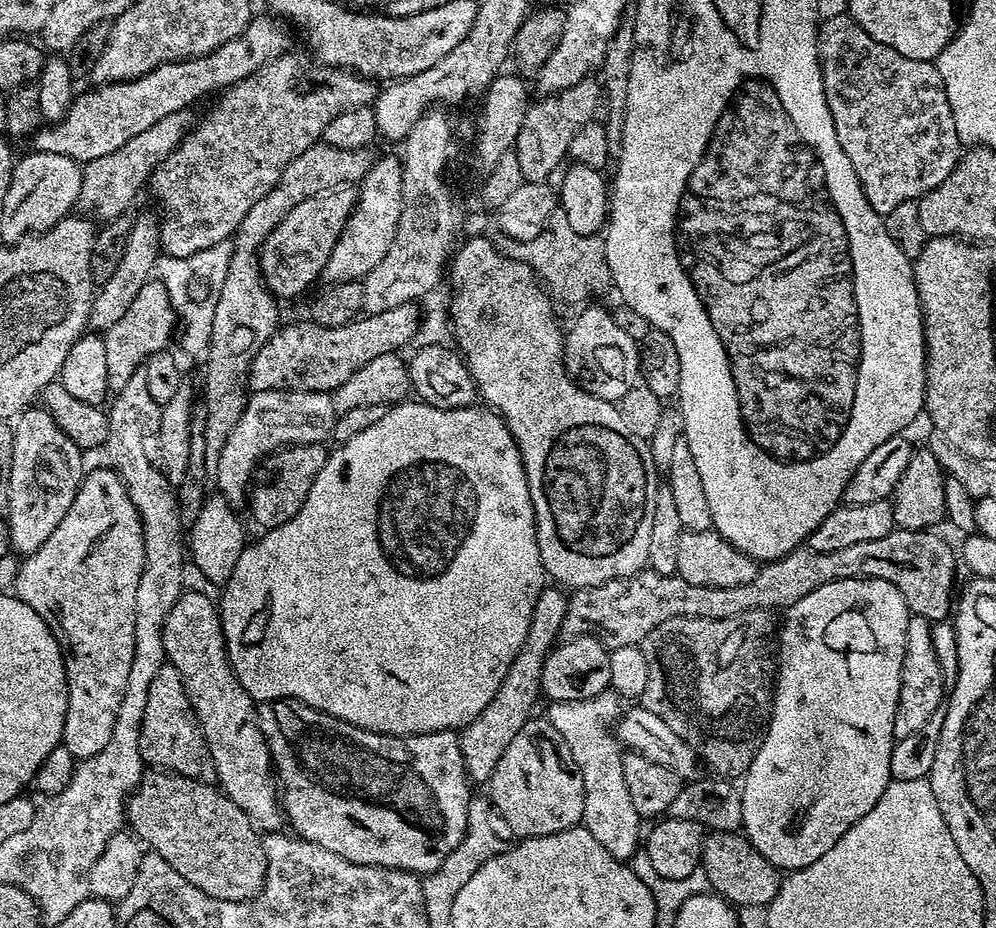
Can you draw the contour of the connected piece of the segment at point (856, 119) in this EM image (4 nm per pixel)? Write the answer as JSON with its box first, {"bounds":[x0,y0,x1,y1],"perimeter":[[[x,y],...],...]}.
{"bounds":[816,14,962,218],"perimeter":[[[847,14],[819,25],[816,49],[820,55],[826,102],[838,134],[838,146],[842,146],[846,158],[850,158],[850,166],[854,166],[854,174],[872,209],[883,218],[894,210],[894,206],[917,201],[930,190],[942,186],[960,160],[962,145],[954,126],[950,98],[946,98],[946,86],[935,63],[898,54],[898,50],[870,38],[870,34],[866,34],[866,30],[862,30],[862,26]]]}

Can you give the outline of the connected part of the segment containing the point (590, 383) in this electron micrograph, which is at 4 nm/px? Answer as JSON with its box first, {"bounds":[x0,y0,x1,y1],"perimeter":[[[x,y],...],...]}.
{"bounds":[564,302,640,398],"perimeter":[[[592,302],[587,307],[581,307],[576,325],[567,329],[564,364],[572,379],[584,391],[595,396],[618,398],[632,388],[634,378],[640,375],[640,354],[636,351],[638,344],[622,330],[622,326],[618,326],[615,315],[596,304],[599,303]]]}

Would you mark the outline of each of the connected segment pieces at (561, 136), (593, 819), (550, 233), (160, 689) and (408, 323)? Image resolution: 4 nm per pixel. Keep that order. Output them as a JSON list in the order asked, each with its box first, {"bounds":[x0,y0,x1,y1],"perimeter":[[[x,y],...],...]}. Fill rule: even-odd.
[{"bounds":[514,77,602,184],"perimeter":[[[588,77],[562,91],[547,93],[540,99],[529,105],[522,130],[518,130],[514,149],[518,166],[521,167],[521,178],[529,184],[545,183],[549,179],[548,175],[565,163],[563,160],[568,156],[568,147],[574,134],[578,134],[583,126],[593,123],[599,104],[601,107],[602,88],[597,79]]]},{"bounds":[546,699,642,861],"perimeter":[[[597,699],[595,700],[579,700],[578,702],[558,702],[551,701],[547,706],[548,712],[546,712],[546,718],[550,722],[552,726],[554,726],[554,730],[558,731],[558,734],[562,734],[562,736],[566,739],[566,744],[571,750],[571,754],[574,756],[574,762],[579,766],[579,772],[582,774],[583,786],[584,786],[584,802],[583,802],[583,818],[581,823],[583,827],[586,827],[590,830],[590,834],[597,838],[598,842],[602,843],[602,846],[606,847],[606,850],[610,851],[612,857],[616,857],[619,860],[629,861],[633,854],[639,849],[640,844],[638,844],[638,838],[640,836],[640,824],[642,824],[642,818],[637,813],[637,810],[634,808],[634,802],[631,801],[630,790],[626,787],[625,775],[622,771],[622,762],[624,757],[624,752],[622,746],[617,738],[617,735],[613,732],[612,725],[615,721],[616,714],[613,714],[614,710],[612,707],[606,704],[600,704],[604,702],[599,702]]]},{"bounds":[506,214,614,306],"perimeter":[[[563,214],[557,215],[550,221],[544,232],[538,234],[538,238],[512,242],[507,246],[509,247],[506,248],[507,255],[531,266],[536,271],[537,277],[557,297],[560,295],[562,299],[576,304],[575,306],[583,305],[593,298],[600,298],[596,296],[602,295],[603,292],[613,291],[614,285],[610,266],[606,262],[603,235],[578,234],[570,227],[570,222],[566,222]]]},{"bounds":[140,662,216,782],"perimeter":[[[165,662],[150,682],[150,694],[146,694],[146,714],[142,714],[140,753],[149,769],[185,776],[205,782],[215,781],[216,771],[210,758],[200,723],[190,706],[190,698],[182,686],[182,678],[174,666]]]},{"bounds":[247,303,421,392],"perimeter":[[[415,303],[394,306],[394,310],[382,310],[361,315],[342,325],[320,325],[304,318],[301,324],[280,326],[271,338],[253,355],[253,362],[248,367],[247,387],[252,392],[327,392],[336,391],[354,370],[362,370],[366,362],[379,358],[382,354],[399,353],[408,343],[416,340],[420,328],[421,309]]]}]

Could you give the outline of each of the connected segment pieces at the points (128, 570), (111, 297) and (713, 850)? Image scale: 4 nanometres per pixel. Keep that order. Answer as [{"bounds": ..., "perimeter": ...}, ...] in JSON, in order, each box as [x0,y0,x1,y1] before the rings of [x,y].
[{"bounds":[14,466,144,761],"perimeter":[[[108,466],[93,472],[91,469],[85,475],[70,510],[66,510],[66,518],[58,522],[58,530],[38,550],[19,561],[14,594],[37,612],[48,623],[49,630],[56,633],[56,639],[66,645],[68,705],[62,747],[70,750],[77,761],[98,754],[114,734],[118,706],[122,706],[122,694],[126,694],[126,681],[134,663],[134,602],[138,599],[138,578],[142,578],[143,569],[144,531],[140,515],[119,474]]]},{"bounds":[88,212,162,334],"perimeter":[[[144,212],[140,217],[132,220],[130,238],[126,238],[126,250],[122,250],[122,262],[118,262],[114,274],[110,274],[108,281],[95,293],[88,319],[88,328],[103,334],[107,332],[126,310],[130,310],[130,302],[138,298],[138,290],[146,286],[149,280],[153,279],[156,271],[156,261],[162,255],[160,246],[160,225],[158,216],[152,212]]]},{"bounds":[700,832,781,909],"perimeter":[[[712,832],[705,835],[700,863],[708,879],[707,887],[737,909],[742,906],[767,908],[780,889],[781,869],[762,858],[748,837],[740,832]]]}]

